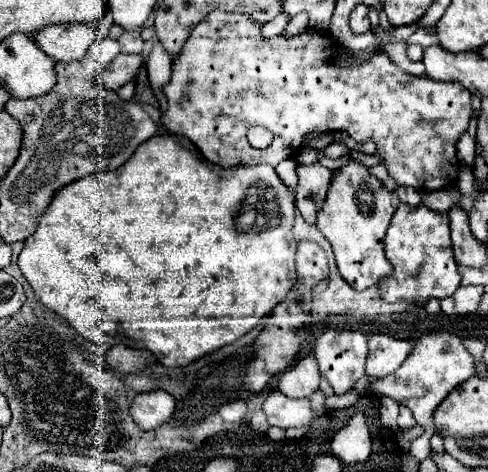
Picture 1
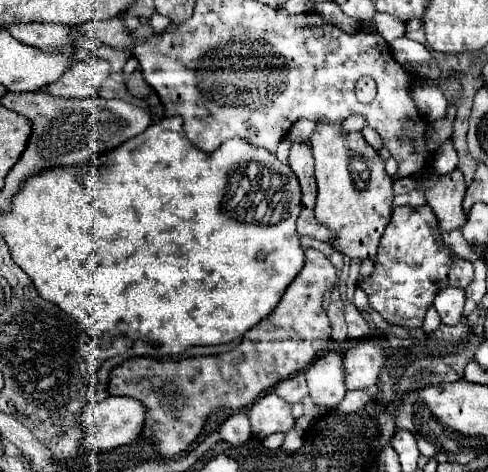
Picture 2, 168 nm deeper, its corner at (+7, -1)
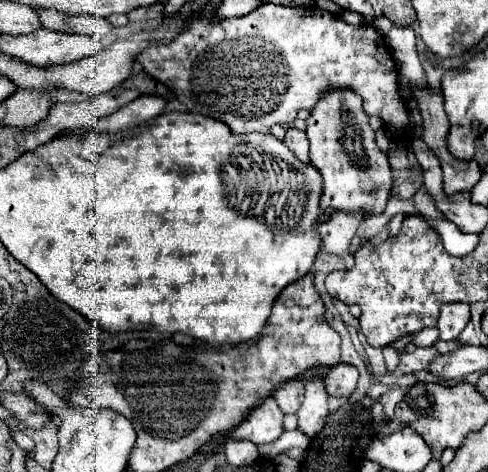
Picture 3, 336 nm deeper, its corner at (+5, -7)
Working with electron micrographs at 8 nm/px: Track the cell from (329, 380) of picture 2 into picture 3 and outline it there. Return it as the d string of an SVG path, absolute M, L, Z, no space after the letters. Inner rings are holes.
M321 380L305 382L305 400L297 412L299 432L313 438L323 430L325 418L327 418L327 400L329 400L329 394L325 392L325 386Z

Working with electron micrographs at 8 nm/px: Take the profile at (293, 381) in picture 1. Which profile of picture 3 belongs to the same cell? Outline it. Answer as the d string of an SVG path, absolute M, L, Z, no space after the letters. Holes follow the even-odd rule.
M289 380L287 384L281 384L273 392L273 398L277 400L279 408L285 414L295 414L303 402L303 382L301 380Z

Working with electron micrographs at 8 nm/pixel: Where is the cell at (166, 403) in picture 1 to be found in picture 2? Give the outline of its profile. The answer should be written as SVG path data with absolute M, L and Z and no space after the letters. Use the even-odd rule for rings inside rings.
M111 396L107 400L101 400L101 402L87 406L83 410L81 422L85 424L85 432L87 432L87 436L83 440L83 446L87 450L93 450L93 452L113 450L117 446L133 442L141 434L141 430L145 426L145 406L141 406L141 402L137 402L135 398Z

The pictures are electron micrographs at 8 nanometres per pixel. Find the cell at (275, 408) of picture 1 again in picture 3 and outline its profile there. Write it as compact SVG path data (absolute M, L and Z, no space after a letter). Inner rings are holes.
M269 396L267 400L263 400L263 404L253 408L247 420L243 420L243 424L231 430L227 438L251 440L253 444L261 444L261 442L273 442L281 434L283 434L283 412L275 404L275 398Z

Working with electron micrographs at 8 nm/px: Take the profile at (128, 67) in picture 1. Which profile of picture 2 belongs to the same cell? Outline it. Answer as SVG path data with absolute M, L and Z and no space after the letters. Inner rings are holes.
M87 60L71 66L57 82L43 88L53 96L63 98L91 98L97 94L97 86L111 76L111 64L107 60Z

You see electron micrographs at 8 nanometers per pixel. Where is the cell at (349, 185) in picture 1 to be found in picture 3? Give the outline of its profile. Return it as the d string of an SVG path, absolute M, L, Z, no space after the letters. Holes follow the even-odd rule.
M335 88L335 92L327 92L327 96L323 96L323 100L319 100L319 104L315 104L315 108L309 112L309 118L307 118L307 136L309 136L309 144L311 144L311 164L317 166L317 170L321 172L323 176L323 196L321 196L321 208L327 212L327 210L363 210L365 214L377 214L377 212L383 212L385 210L385 204L389 200L389 192L391 192L391 186L393 186L393 172L389 168L389 162L387 162L387 154L379 150L379 146L375 144L375 130L369 126L369 116L363 112L363 98L361 96L355 96L355 92L351 92L349 88Z

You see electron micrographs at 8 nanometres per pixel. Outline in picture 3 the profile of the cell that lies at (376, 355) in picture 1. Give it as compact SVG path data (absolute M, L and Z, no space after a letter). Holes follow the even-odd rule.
M335 364L325 376L323 376L323 382L325 382L325 388L329 392L329 396L345 396L349 398L357 386L357 368L351 366L351 364Z

